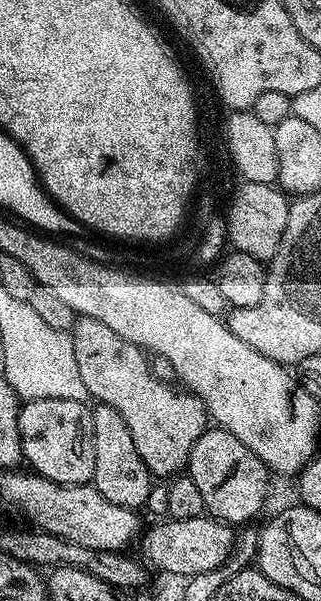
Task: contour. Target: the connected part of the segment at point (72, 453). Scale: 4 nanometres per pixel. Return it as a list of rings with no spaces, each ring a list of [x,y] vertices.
[[[27,400],[19,408],[19,435],[26,465],[50,482],[82,486],[95,477],[93,410],[77,400]]]

